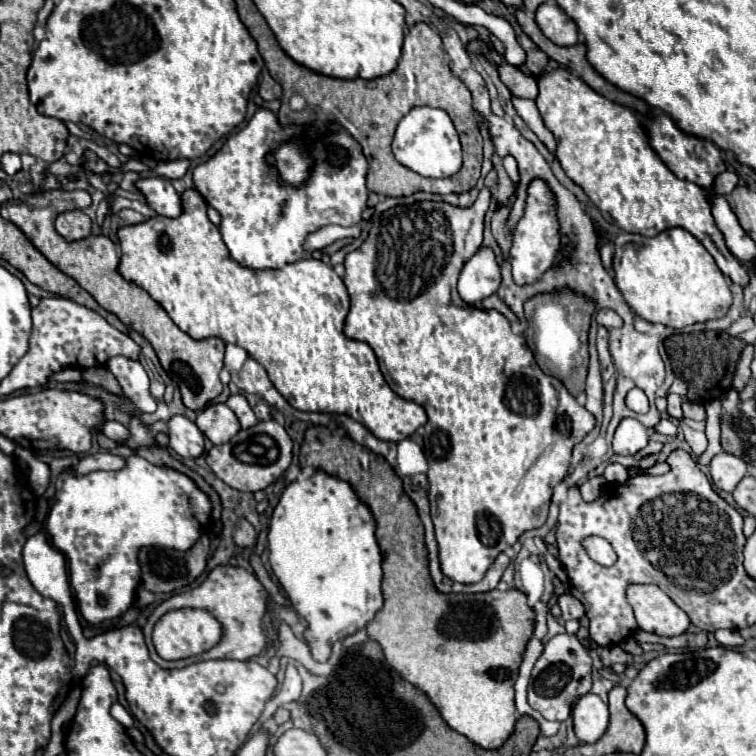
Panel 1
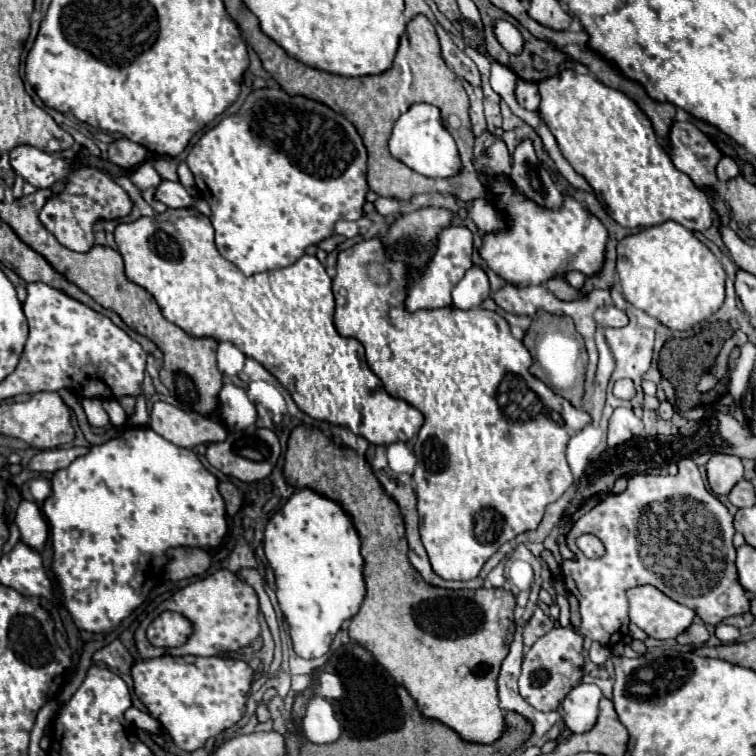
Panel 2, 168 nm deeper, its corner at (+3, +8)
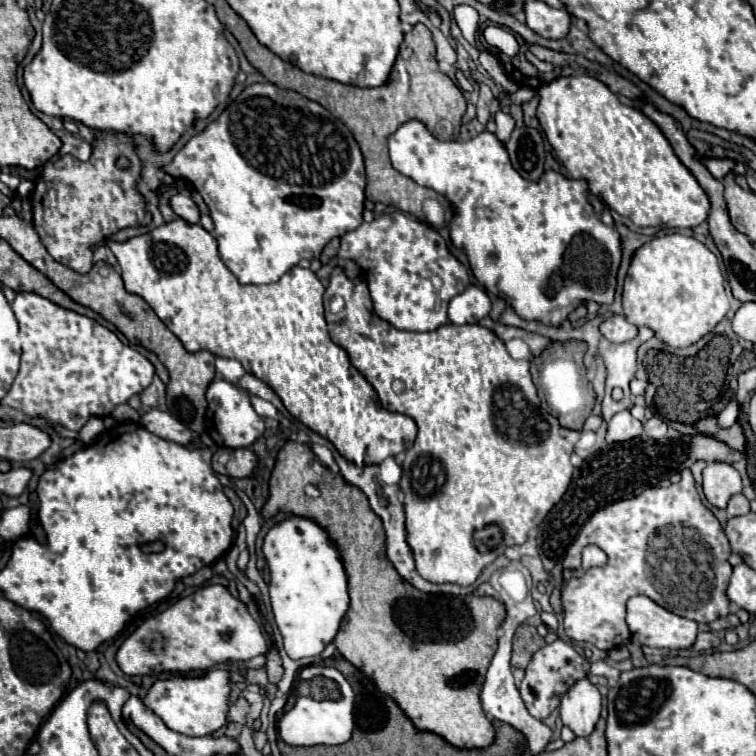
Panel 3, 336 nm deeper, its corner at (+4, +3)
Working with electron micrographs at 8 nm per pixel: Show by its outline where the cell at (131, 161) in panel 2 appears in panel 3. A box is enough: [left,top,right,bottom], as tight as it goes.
[31,133,145,273]

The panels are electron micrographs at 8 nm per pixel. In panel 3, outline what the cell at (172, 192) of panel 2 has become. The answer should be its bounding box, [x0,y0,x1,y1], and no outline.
[169,193,199,223]

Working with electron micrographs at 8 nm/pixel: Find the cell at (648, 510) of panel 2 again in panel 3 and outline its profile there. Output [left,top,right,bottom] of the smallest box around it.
[563,469,731,651]

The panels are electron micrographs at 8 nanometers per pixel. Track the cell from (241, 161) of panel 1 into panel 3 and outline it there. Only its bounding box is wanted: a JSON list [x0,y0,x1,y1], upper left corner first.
[163,83,365,283]

